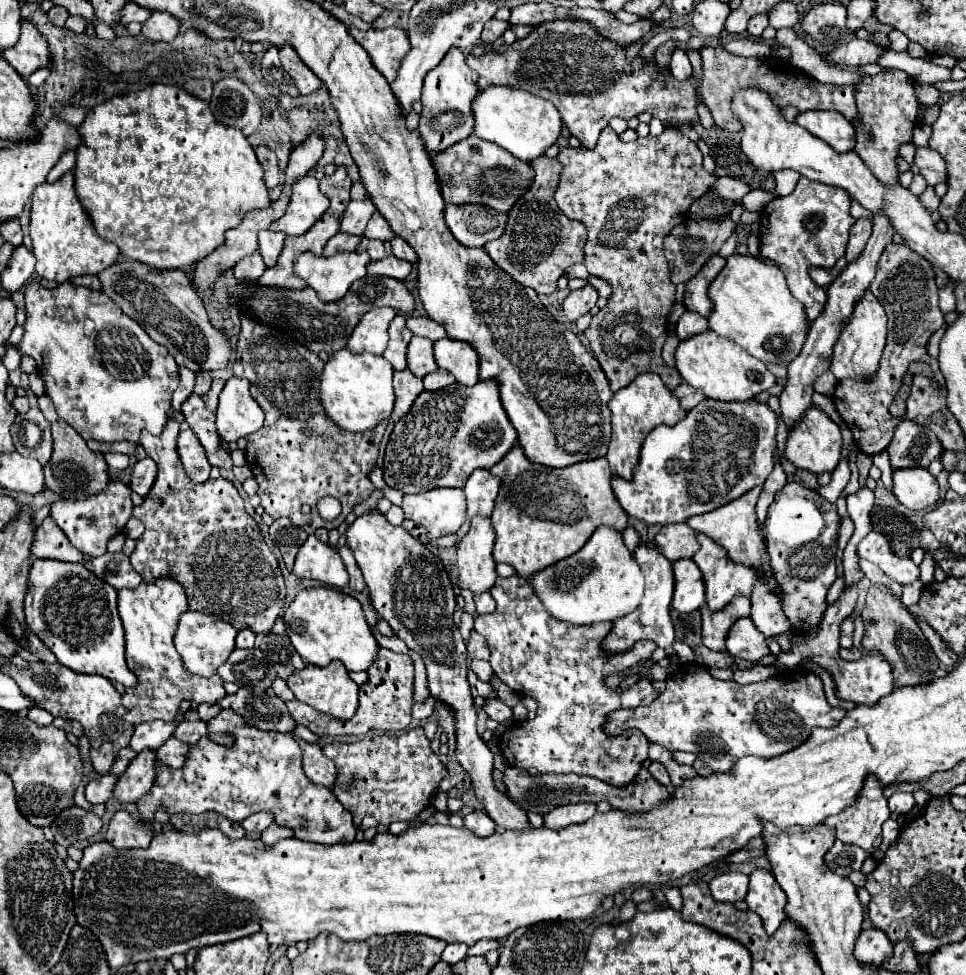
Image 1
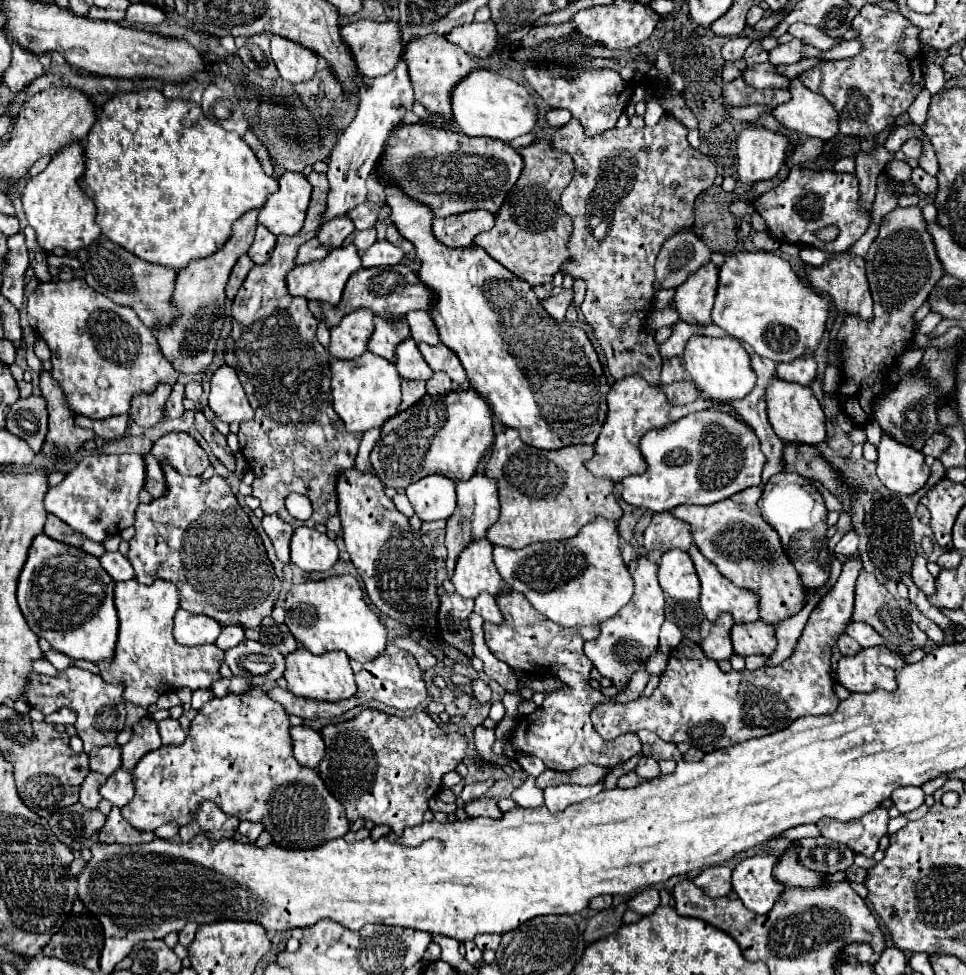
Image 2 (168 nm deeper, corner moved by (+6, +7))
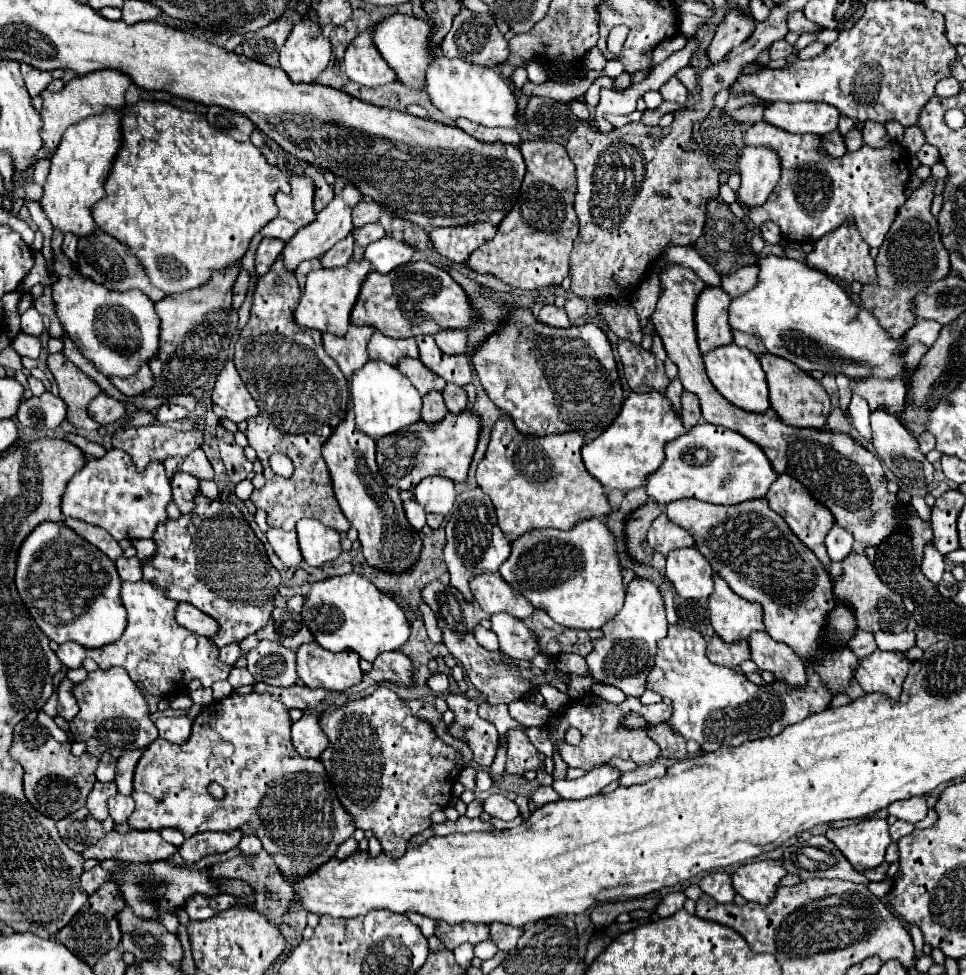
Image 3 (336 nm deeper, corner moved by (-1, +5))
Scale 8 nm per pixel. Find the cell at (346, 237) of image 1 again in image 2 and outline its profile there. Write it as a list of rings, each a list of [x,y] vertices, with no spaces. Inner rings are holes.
[[[312,238],[308,242],[304,242],[298,250],[298,256],[296,256],[296,264],[308,264],[308,262],[316,262],[316,260],[322,260],[328,256],[328,248],[322,246],[318,242],[318,238]]]

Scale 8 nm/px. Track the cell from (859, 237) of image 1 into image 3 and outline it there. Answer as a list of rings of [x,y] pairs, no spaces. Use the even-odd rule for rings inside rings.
[[[871,120],[863,126],[863,144],[869,148],[885,148],[889,144],[887,132],[883,124],[871,124]]]

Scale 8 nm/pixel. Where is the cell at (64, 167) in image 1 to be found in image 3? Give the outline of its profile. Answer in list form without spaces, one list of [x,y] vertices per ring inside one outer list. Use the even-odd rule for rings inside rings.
[[[39,160],[35,166],[33,166],[33,182],[35,184],[43,184],[45,178],[49,174],[49,160]]]

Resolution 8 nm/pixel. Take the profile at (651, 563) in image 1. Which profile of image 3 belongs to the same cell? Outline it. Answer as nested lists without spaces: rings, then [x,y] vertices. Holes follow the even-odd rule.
[[[633,578],[627,586],[625,606],[615,620],[609,620],[601,630],[603,638],[593,640],[593,654],[585,658],[591,676],[623,690],[627,696],[639,698],[645,692],[645,680],[653,668],[653,658],[657,656],[657,642],[667,636],[665,600],[659,588],[649,578]]]

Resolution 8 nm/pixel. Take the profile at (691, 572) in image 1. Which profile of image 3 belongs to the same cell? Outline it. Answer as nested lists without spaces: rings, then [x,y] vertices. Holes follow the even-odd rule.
[[[679,548],[667,554],[665,576],[681,598],[697,600],[713,592],[713,568],[697,548]]]

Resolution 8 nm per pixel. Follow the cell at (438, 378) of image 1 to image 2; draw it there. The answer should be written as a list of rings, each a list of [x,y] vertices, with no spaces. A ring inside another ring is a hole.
[[[434,372],[434,376],[428,380],[428,394],[432,396],[444,396],[452,392],[452,382],[444,372]]]

